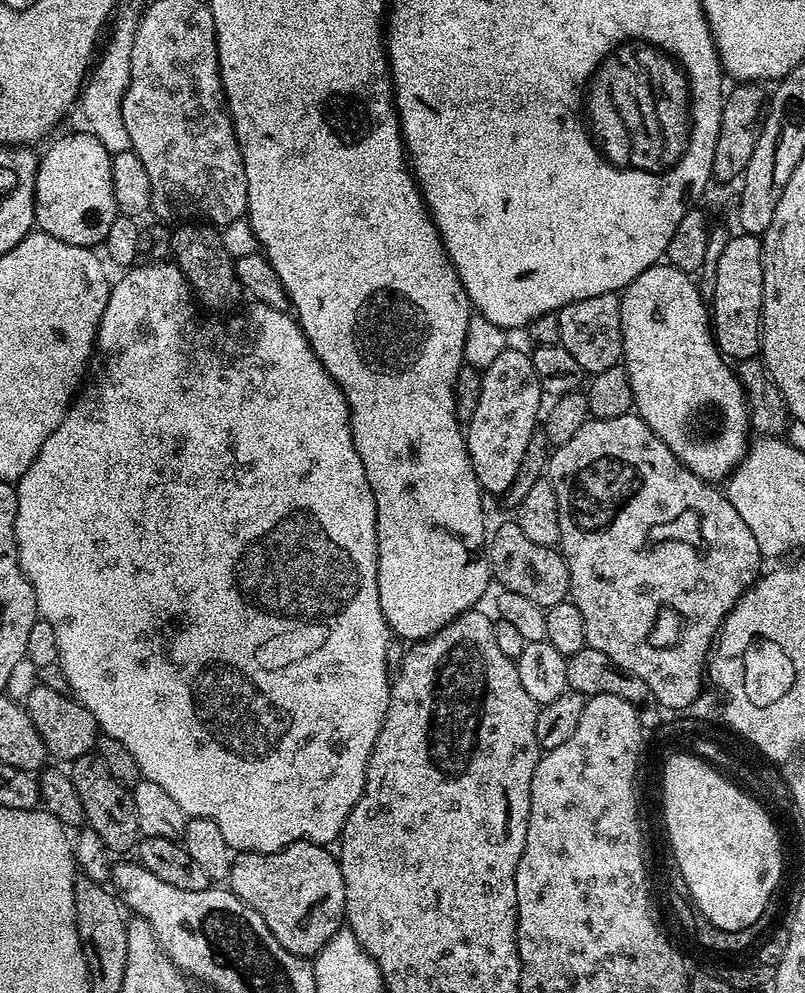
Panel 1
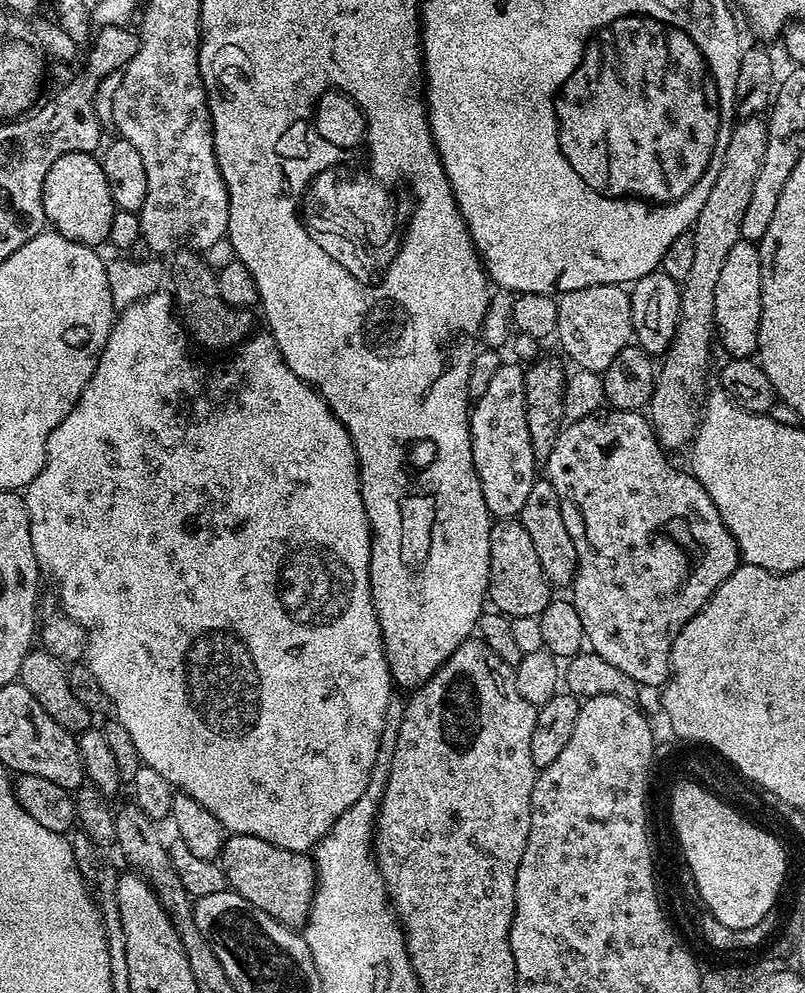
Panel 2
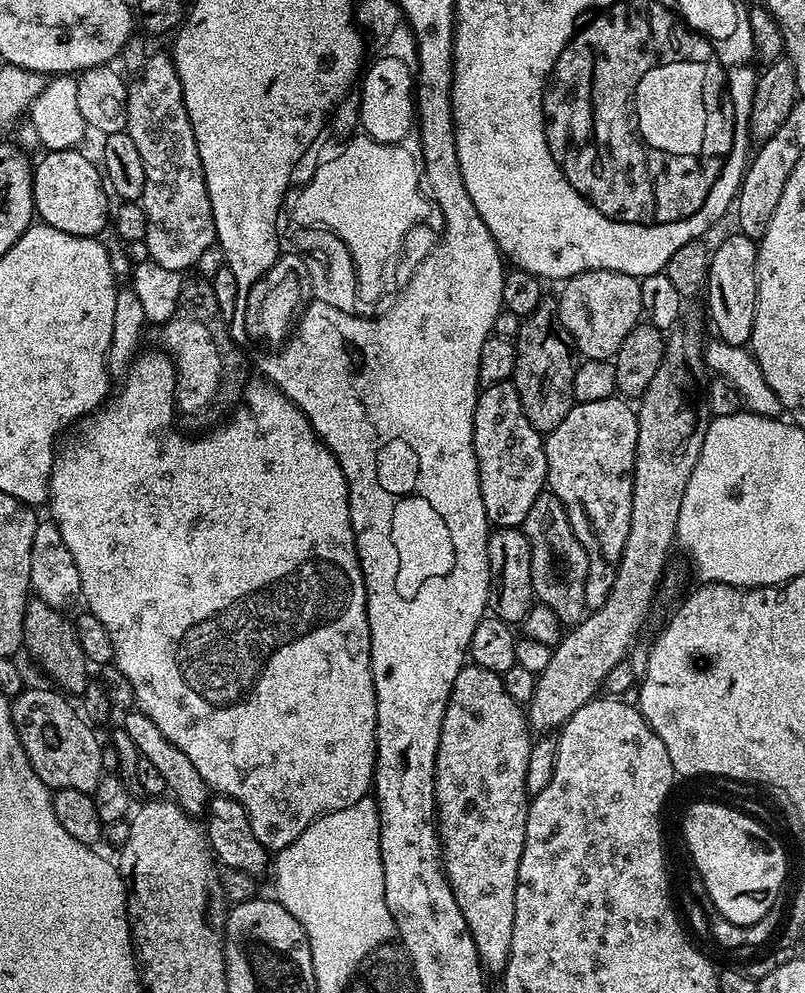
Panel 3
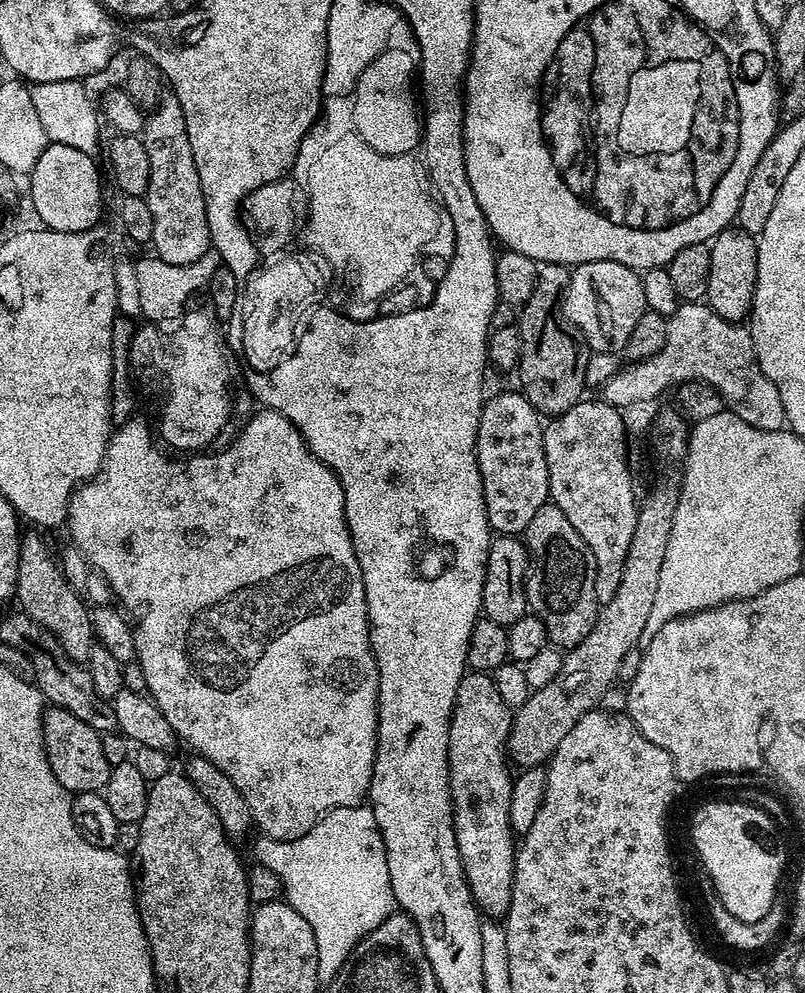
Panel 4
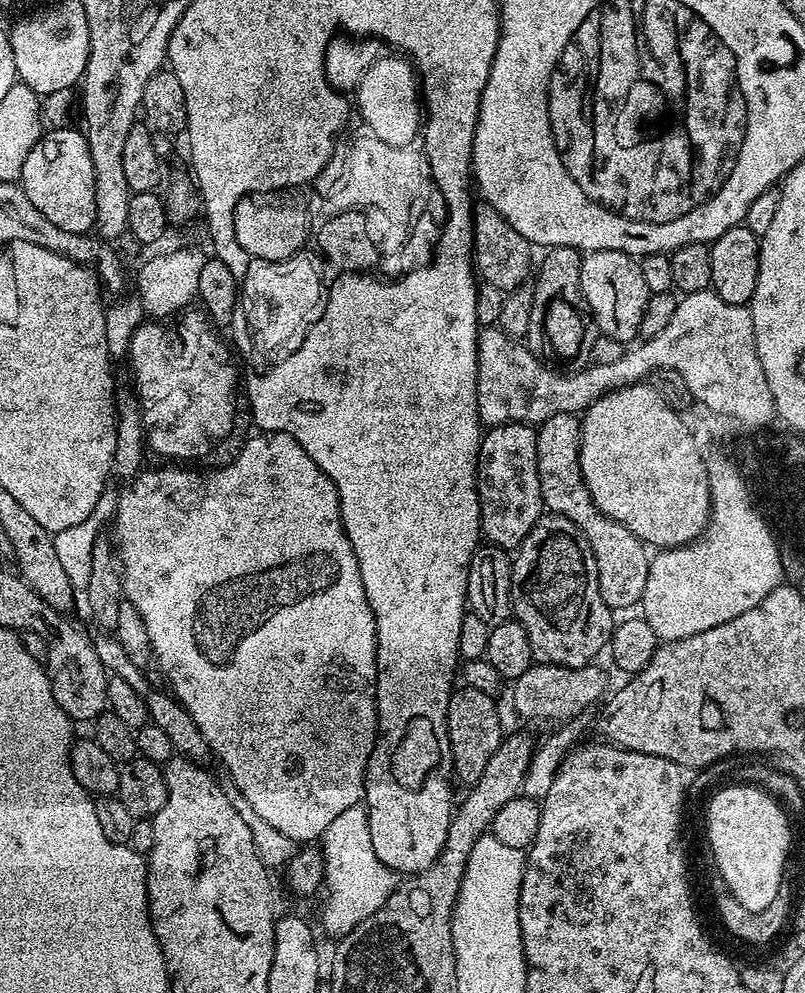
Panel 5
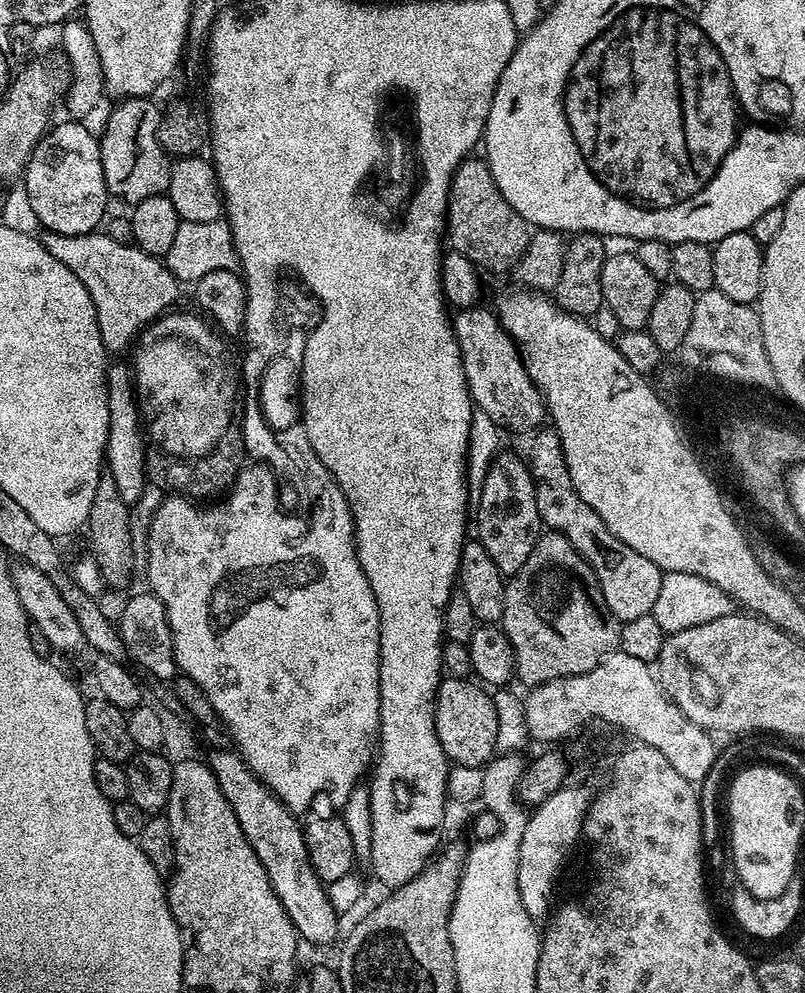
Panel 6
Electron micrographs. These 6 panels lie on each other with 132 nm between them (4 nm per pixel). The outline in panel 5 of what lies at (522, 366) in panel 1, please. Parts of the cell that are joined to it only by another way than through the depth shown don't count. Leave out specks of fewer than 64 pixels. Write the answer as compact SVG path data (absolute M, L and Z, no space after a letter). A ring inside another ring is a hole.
M493 424L481 435L476 489L480 499L483 539L505 550L519 548L534 522L538 522L545 511L536 461L536 428L533 425Z

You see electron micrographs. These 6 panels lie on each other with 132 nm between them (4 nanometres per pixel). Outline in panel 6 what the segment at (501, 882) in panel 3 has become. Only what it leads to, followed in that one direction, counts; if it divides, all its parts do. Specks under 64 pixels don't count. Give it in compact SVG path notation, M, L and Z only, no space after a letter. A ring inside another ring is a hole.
M453 676L441 679L440 689L436 695L436 733L438 738L442 742L442 750L448 755L449 761L453 765L462 767L462 768L478 768L483 769L484 765L492 759L493 756L497 755L498 749L496 746L496 739L498 738L498 714L496 713L496 702L491 695L487 696L484 692L485 689L481 687L479 683L473 682L471 679L459 680Z

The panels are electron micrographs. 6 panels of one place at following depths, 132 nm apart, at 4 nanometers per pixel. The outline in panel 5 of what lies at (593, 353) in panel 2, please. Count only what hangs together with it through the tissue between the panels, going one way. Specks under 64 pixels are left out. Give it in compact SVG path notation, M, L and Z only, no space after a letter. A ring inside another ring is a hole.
M598 250L584 256L580 275L580 295L592 311L599 335L609 336L628 346L640 336L642 313L650 295L646 281L642 279L640 260L618 250Z

